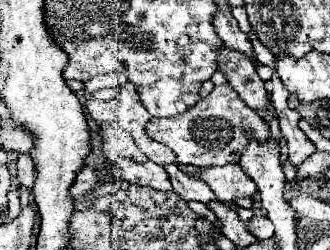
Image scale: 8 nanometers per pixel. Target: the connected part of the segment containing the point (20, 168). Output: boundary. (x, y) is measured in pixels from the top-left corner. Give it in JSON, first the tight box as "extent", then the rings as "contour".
{"extent":[17,154,35,188],"contour":[[[21,154],[17,160],[17,182],[23,188],[31,188],[35,182],[35,164],[27,154]]]}

